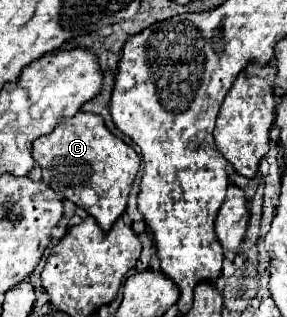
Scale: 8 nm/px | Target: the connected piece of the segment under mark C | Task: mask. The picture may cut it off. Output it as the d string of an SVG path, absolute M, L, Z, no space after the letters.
M78 112L74 118L58 124L50 134L36 138L32 144L32 156L42 168L42 180L48 182L48 186L60 198L80 206L80 192L84 188L92 188L98 194L98 202L86 210L92 218L96 218L102 230L108 232L112 224L124 214L130 186L140 168L140 156L130 144L106 128L102 116Z

